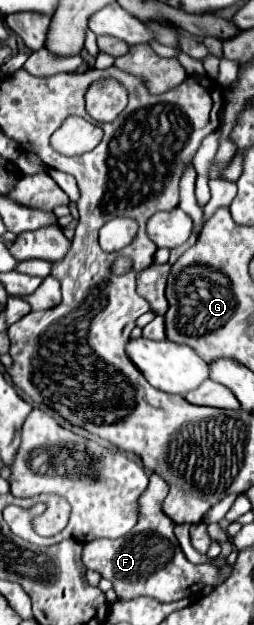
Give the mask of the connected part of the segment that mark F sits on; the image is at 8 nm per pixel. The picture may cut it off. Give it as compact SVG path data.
M151 475L145 493L141 495L137 509L137 525L121 539L95 539L85 543L83 563L87 569L101 573L113 583L119 599L135 599L141 595L155 597L157 601L179 601L185 597L197 597L203 587L217 587L223 583L221 571L209 563L195 565L183 555L177 537L173 535L175 523L165 517L161 503L167 497L169 485L159 477Z

